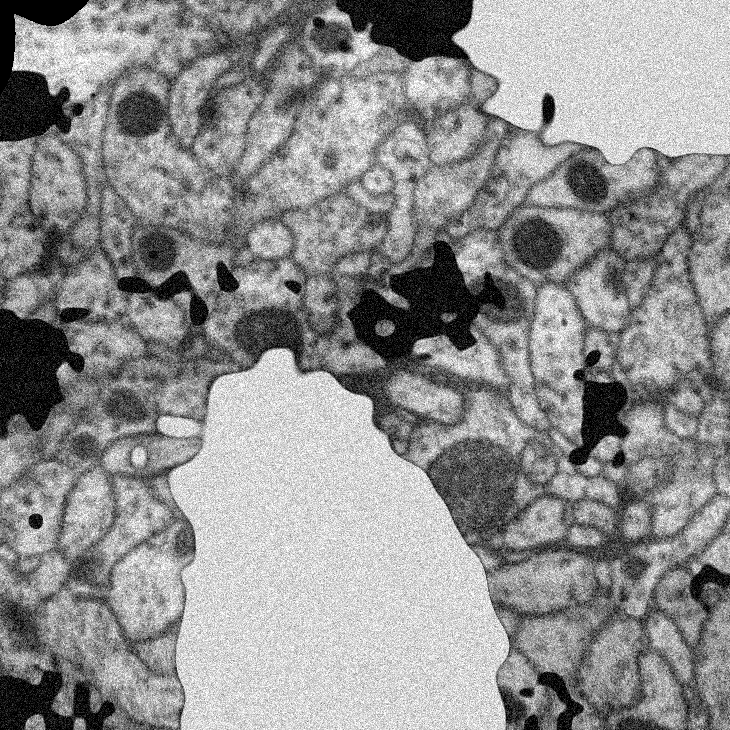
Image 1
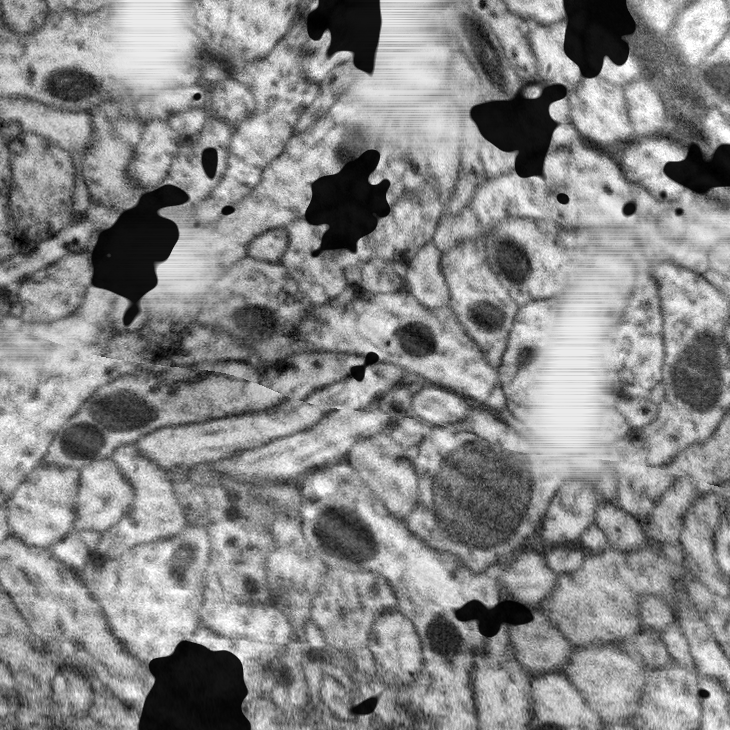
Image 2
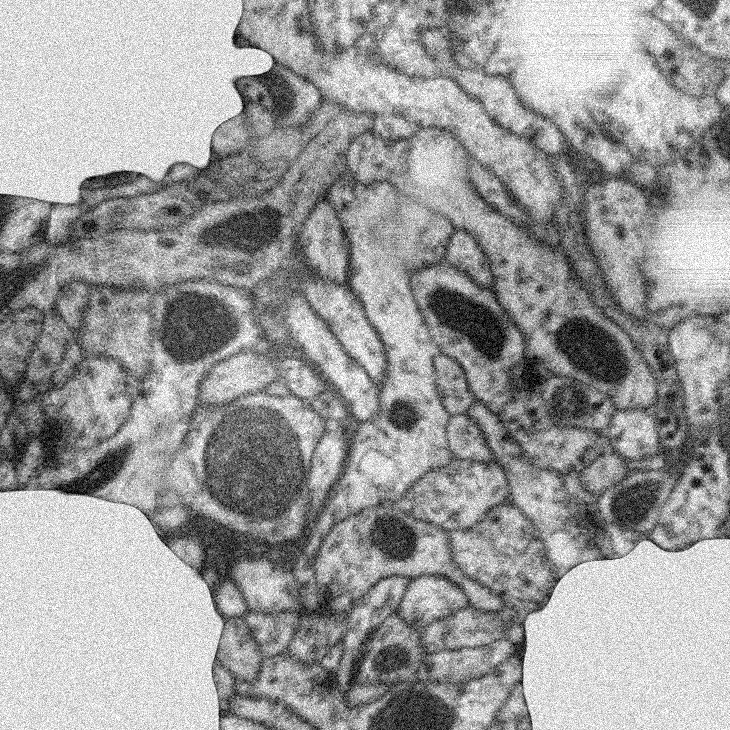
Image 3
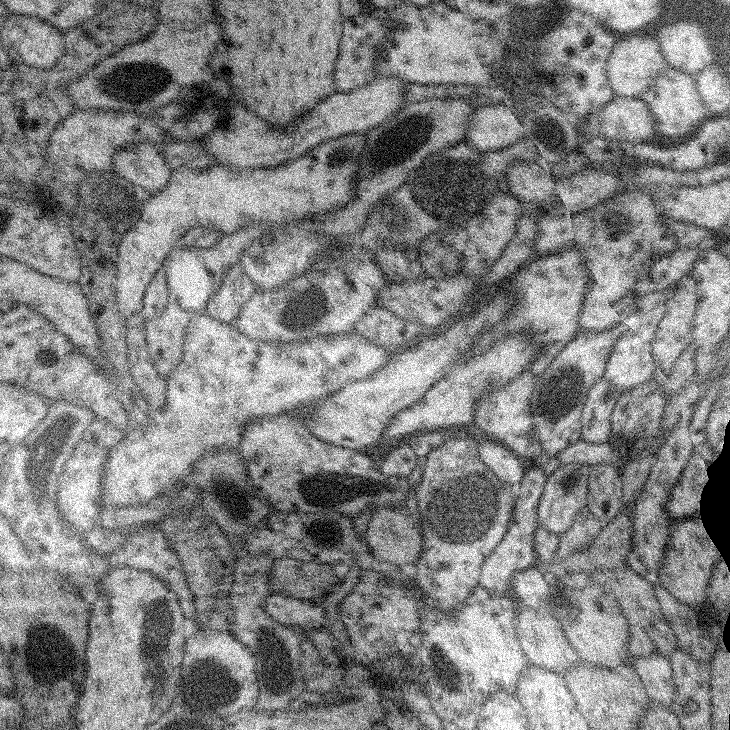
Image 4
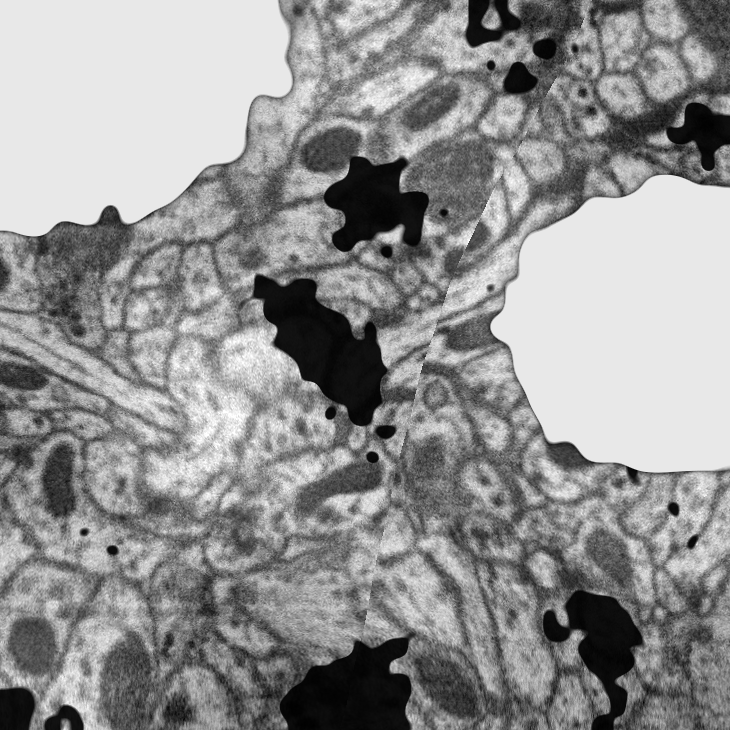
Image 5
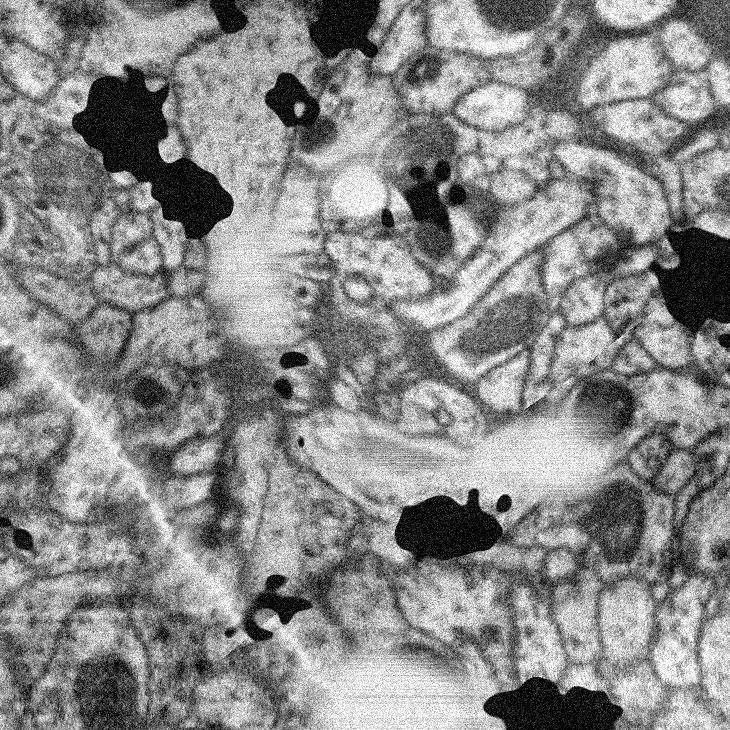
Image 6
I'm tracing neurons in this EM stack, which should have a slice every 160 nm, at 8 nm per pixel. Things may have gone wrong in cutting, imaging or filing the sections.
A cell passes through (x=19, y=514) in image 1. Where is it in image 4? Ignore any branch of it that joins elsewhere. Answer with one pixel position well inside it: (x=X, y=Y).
(x=81, y=498)

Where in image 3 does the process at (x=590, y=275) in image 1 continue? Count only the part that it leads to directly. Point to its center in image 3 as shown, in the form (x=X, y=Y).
(x=427, y=600)

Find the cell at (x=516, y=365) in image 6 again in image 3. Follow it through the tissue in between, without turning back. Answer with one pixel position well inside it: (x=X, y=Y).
(x=408, y=440)

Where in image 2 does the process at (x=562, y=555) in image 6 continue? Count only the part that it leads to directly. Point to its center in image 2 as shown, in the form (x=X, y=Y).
(x=532, y=579)

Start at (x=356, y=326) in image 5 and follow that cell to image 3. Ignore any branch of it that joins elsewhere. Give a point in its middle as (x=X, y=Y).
(x=452, y=387)

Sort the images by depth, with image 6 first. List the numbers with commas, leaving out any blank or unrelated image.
6, 5, 4, 3, 2, 1

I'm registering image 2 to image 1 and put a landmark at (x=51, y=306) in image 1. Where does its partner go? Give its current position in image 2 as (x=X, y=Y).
(x=25, y=312)

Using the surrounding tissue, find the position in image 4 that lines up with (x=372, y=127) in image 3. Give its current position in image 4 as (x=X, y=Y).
(x=152, y=333)

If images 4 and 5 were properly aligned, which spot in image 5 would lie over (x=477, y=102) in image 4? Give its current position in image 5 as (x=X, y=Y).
(x=479, y=87)

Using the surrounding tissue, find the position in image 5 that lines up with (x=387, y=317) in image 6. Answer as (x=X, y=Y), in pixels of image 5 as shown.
(x=398, y=335)

